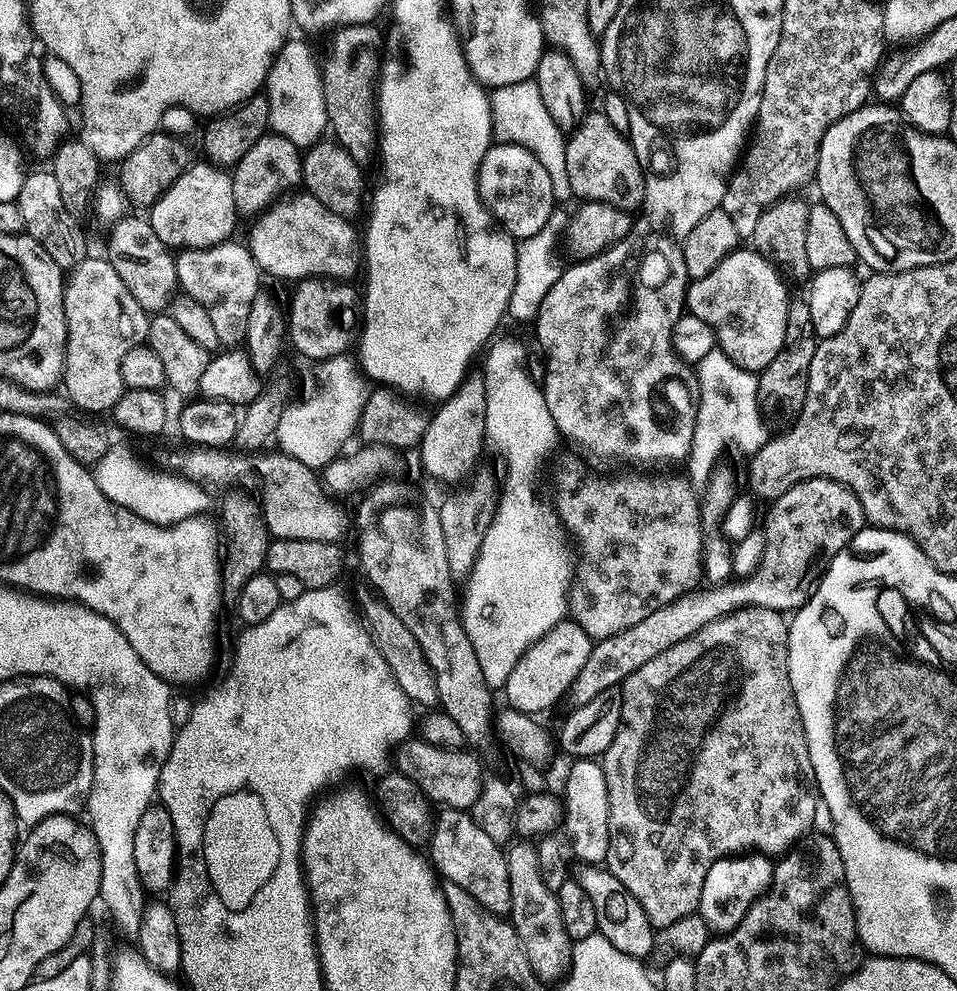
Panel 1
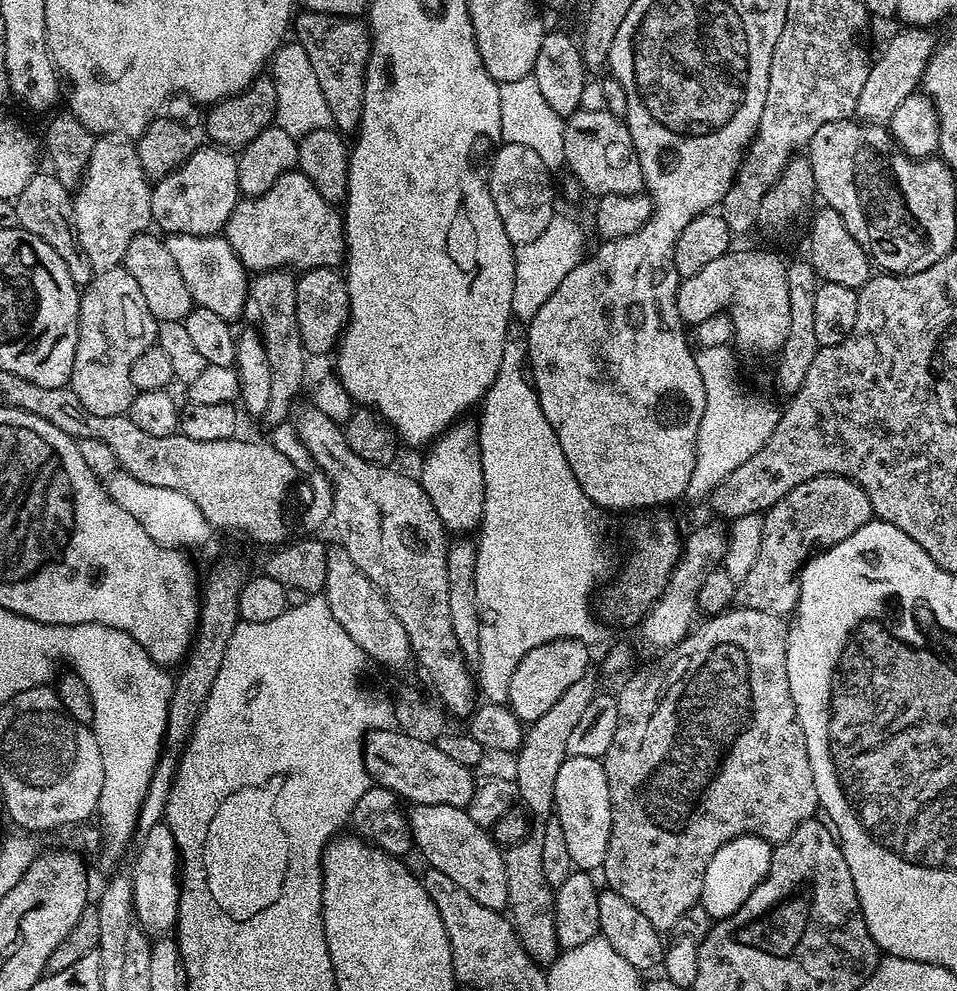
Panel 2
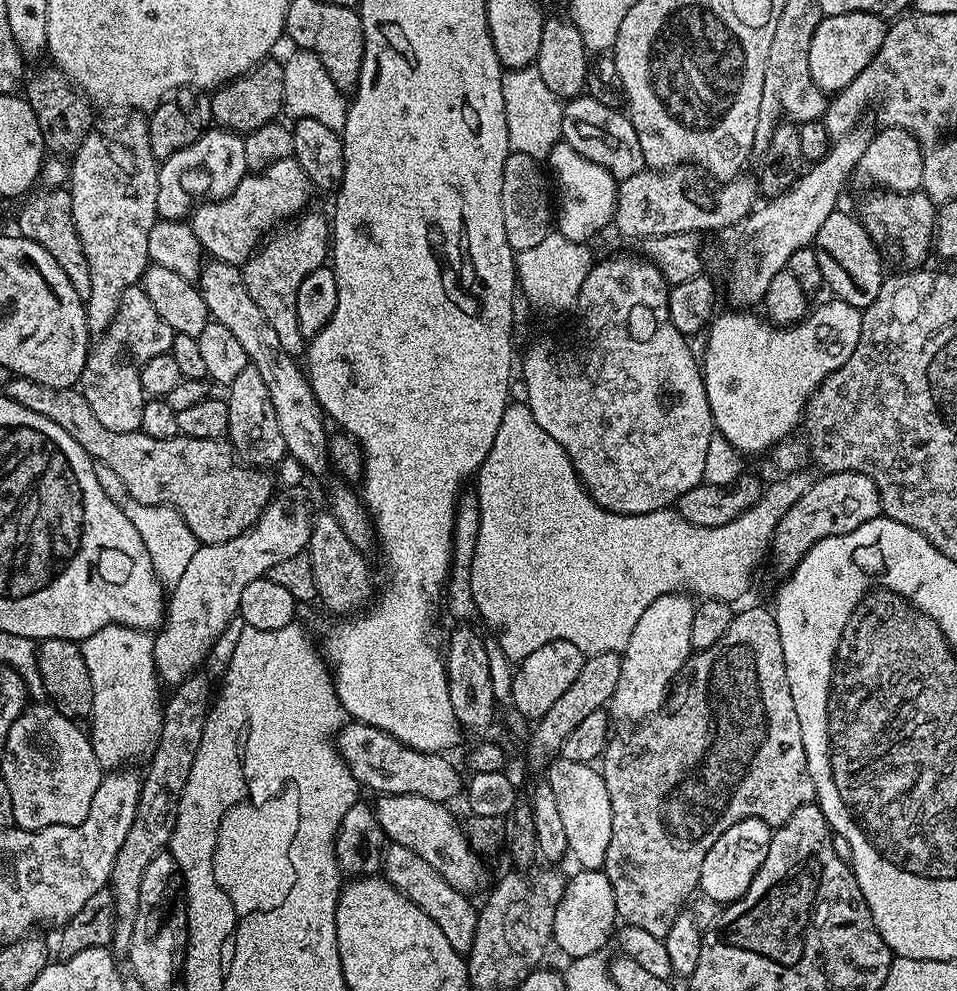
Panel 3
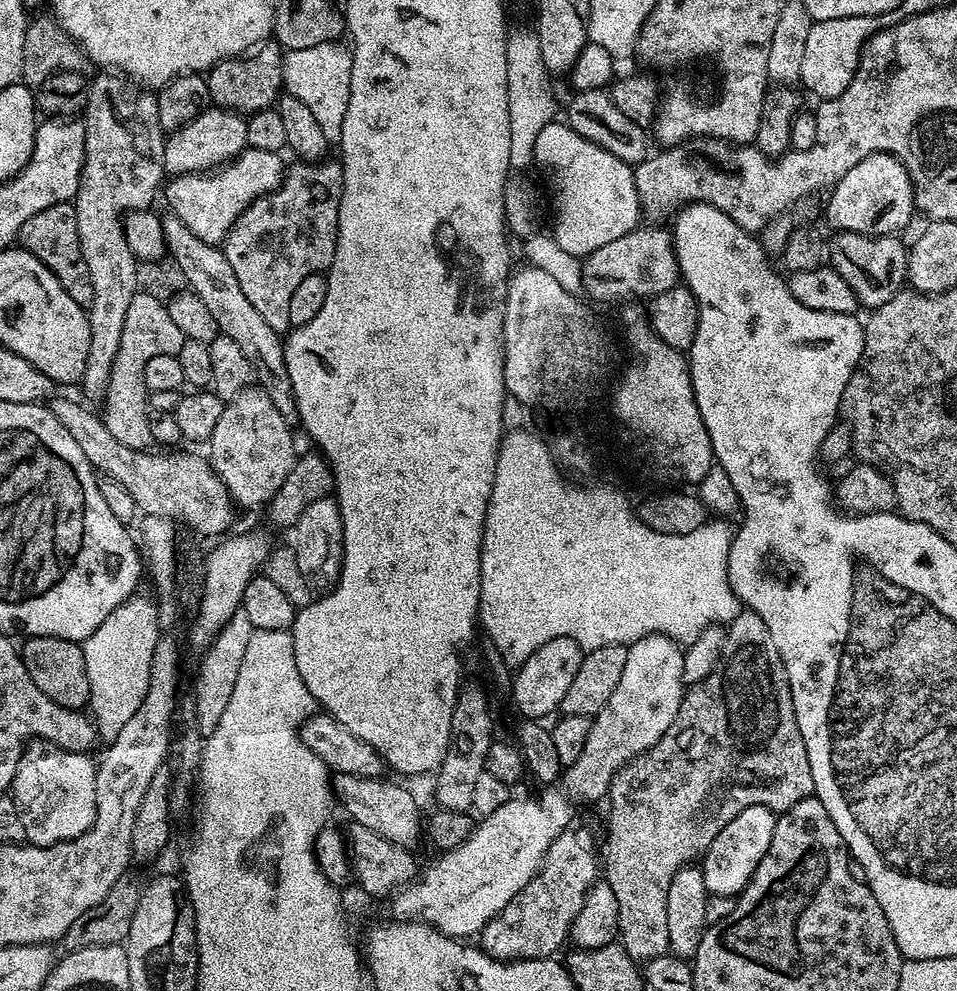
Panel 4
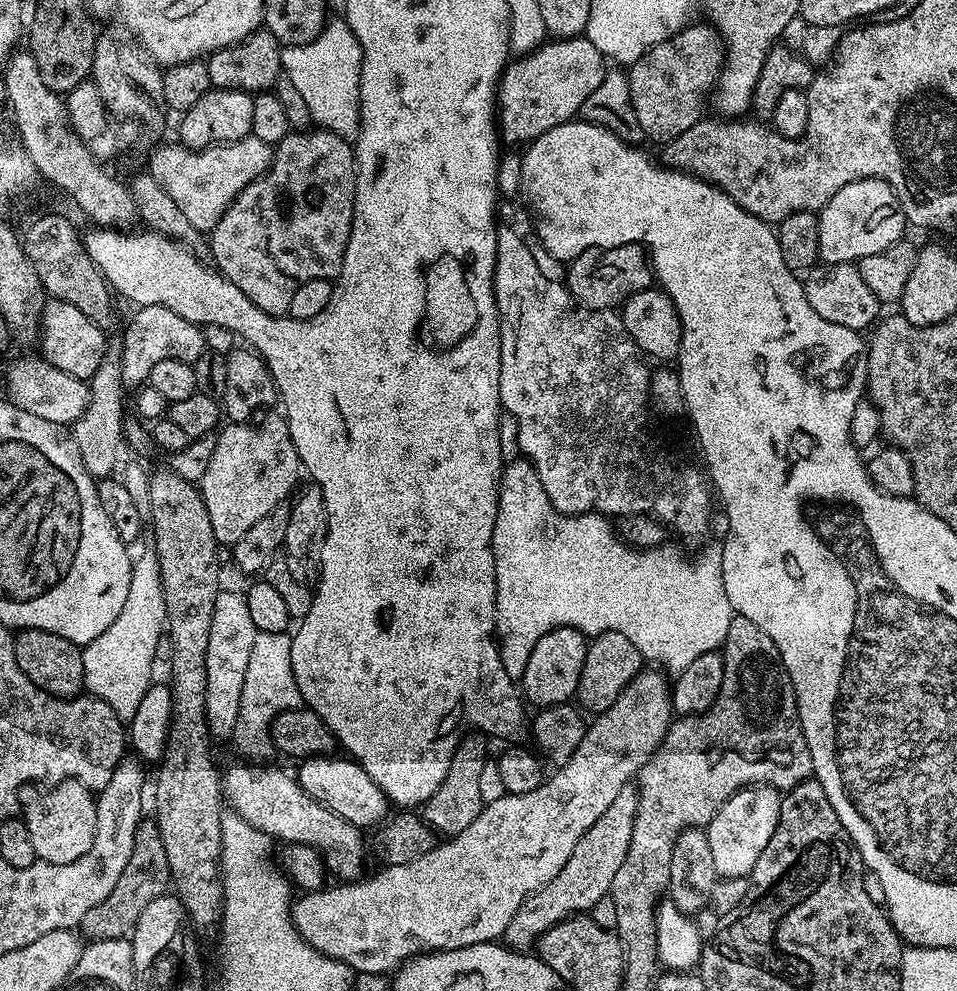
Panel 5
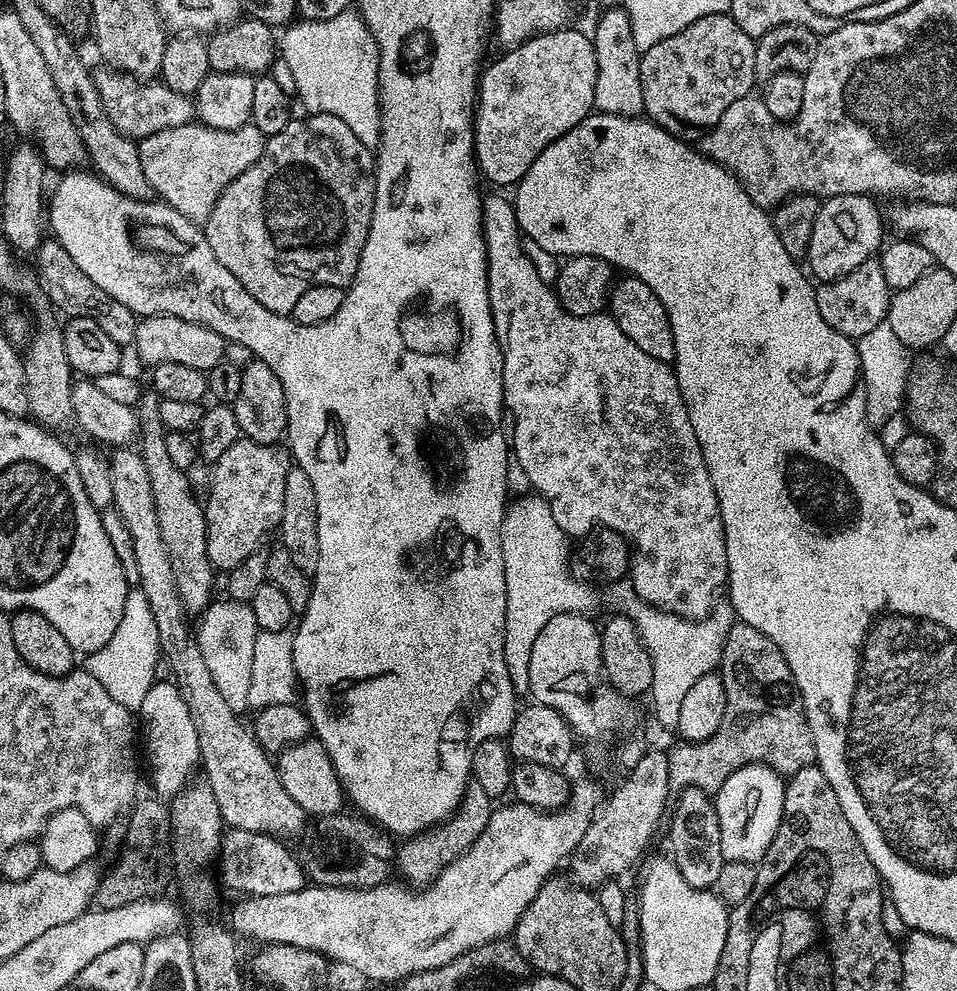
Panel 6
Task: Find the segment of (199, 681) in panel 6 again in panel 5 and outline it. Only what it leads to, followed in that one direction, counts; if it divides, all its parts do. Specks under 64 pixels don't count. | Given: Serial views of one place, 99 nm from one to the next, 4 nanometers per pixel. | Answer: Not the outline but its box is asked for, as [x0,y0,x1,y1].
[222,763,370,882]

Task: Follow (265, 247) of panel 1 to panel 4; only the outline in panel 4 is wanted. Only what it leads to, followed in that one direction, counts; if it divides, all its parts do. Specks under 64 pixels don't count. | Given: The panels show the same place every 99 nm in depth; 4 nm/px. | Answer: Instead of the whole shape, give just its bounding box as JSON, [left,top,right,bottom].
[162,147,286,245]

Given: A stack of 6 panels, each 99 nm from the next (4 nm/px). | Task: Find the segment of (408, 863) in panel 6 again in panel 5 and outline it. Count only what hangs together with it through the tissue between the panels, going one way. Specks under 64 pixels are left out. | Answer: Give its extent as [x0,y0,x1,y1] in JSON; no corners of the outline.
[422,734,489,838]

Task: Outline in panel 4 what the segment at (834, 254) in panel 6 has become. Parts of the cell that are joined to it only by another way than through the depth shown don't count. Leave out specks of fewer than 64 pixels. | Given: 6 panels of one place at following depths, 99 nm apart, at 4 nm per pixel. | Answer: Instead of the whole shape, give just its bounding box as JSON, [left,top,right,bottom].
[827,152,914,236]

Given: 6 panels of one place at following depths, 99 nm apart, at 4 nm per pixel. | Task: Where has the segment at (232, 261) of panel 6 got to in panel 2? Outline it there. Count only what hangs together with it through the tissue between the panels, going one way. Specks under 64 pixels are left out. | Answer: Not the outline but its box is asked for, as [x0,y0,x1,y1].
[250,268,310,426]

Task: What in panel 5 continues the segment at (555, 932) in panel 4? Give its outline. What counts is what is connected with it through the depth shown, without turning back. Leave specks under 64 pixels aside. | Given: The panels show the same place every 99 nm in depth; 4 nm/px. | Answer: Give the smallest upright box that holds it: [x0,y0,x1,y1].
[502,786,638,950]

